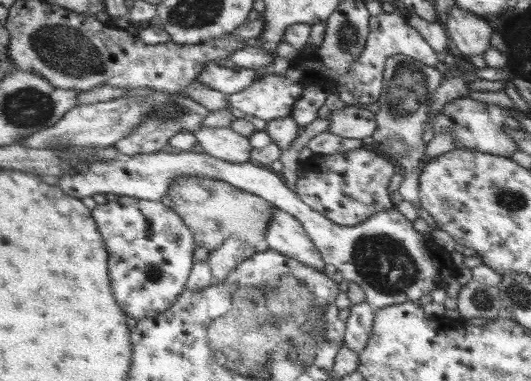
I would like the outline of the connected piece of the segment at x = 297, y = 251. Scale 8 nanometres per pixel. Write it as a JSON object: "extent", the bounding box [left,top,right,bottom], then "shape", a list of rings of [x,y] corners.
{"extent":[267,206,325,270],"shape":[[[273,206],[273,222],[267,230],[267,242],[271,250],[279,250],[287,256],[293,256],[305,264],[313,264],[317,270],[325,268],[325,258],[321,256],[317,244],[313,238],[309,238],[309,232],[305,226],[287,210],[281,210],[279,206]]]}

